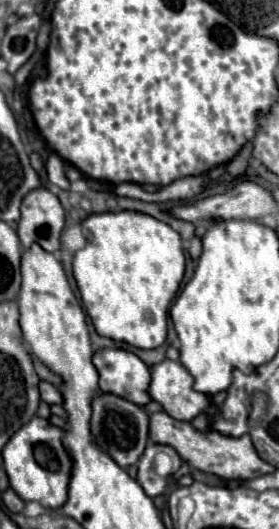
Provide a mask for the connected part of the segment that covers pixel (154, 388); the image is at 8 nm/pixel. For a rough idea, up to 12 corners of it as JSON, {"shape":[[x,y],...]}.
{"shape":[[181,362],[151,368],[149,392],[175,420],[217,414],[209,394],[193,390]]}

